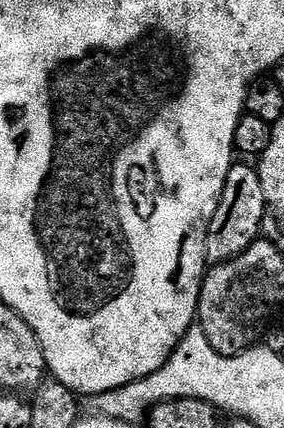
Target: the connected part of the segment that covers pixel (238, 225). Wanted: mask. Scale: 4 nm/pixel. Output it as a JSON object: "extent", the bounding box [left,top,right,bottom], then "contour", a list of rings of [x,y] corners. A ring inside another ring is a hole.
{"extent":[206,161,268,264],"contour":[[[242,161],[235,162],[228,173],[226,188],[214,214],[214,220],[210,222],[210,232],[206,235],[207,264],[233,263],[242,256],[263,234],[262,222],[265,221],[266,215],[268,216],[268,208],[264,185],[260,185],[257,170],[253,166],[245,167]]]}

